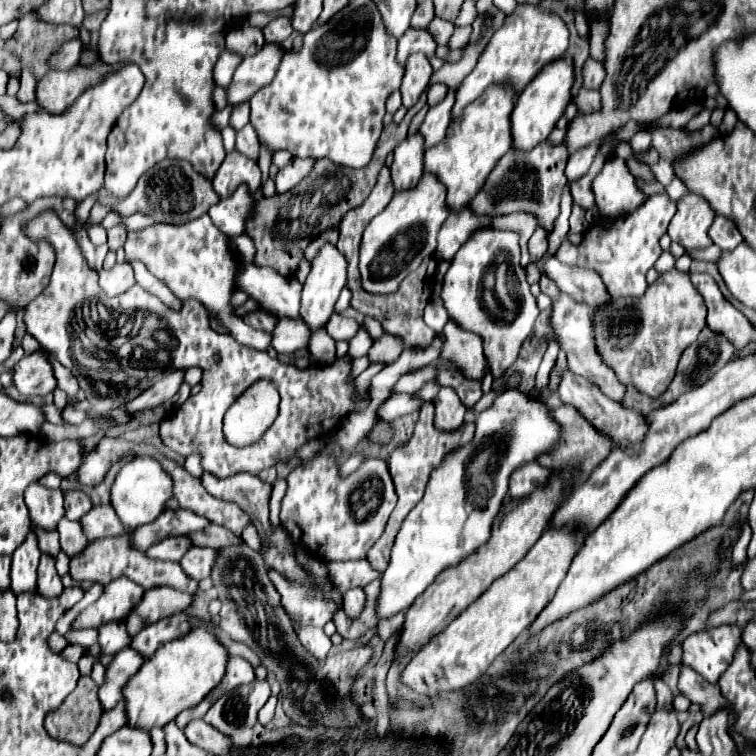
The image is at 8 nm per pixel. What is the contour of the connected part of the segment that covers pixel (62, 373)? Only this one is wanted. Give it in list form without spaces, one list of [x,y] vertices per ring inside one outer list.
[[[50,357],[50,363],[52,363],[52,367],[54,367],[54,377],[56,377],[56,381],[58,381],[58,387],[68,393],[68,399],[70,399],[70,401],[74,401],[74,399],[76,399],[74,395],[76,395],[76,391],[78,391],[78,381],[76,381],[76,377],[72,375],[72,371],[68,371],[68,369],[66,369],[62,363],[58,363],[56,359]]]

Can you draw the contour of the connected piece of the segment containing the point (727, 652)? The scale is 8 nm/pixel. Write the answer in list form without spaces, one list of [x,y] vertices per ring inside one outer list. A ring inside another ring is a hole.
[[[720,625],[688,635],[684,641],[682,663],[692,665],[704,679],[720,679],[742,645],[742,629]]]

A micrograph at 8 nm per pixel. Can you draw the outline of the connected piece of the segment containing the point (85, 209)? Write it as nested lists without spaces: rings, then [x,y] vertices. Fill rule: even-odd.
[[[90,195],[86,201],[80,201],[80,203],[78,203],[78,207],[76,207],[76,219],[78,219],[78,221],[82,221],[82,223],[88,221],[88,215],[90,215],[92,205],[96,203],[96,197],[98,197],[98,195],[94,195],[94,197]]]

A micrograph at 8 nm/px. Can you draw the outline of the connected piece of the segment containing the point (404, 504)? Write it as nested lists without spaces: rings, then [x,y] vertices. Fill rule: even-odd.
[[[426,401],[420,409],[420,419],[416,423],[416,429],[414,429],[414,437],[406,443],[406,445],[400,445],[392,455],[390,455],[390,461],[388,461],[388,467],[390,467],[390,475],[392,475],[392,481],[394,481],[394,487],[396,487],[396,495],[398,495],[398,505],[394,509],[394,513],[390,515],[388,519],[388,525],[386,525],[386,531],[384,535],[376,541],[376,545],[368,551],[368,561],[370,565],[376,569],[376,571],[384,571],[384,567],[388,567],[388,559],[390,559],[390,549],[392,549],[392,543],[394,543],[394,537],[396,537],[396,531],[400,529],[400,523],[406,519],[408,511],[412,511],[412,507],[422,499],[424,495],[424,487],[428,483],[428,475],[432,471],[432,467],[436,467],[436,463],[440,463],[440,459],[452,449],[452,447],[460,447],[460,443],[468,443],[474,435],[474,425],[472,423],[462,423],[462,427],[454,429],[454,431],[442,431],[434,425],[434,403],[432,401]]]

